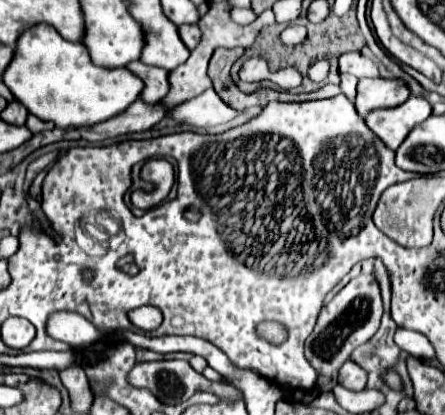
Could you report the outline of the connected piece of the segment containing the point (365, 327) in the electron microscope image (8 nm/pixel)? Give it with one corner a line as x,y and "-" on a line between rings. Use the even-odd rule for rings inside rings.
373,273
359,275
351,279
323,309
317,319
313,333
305,341
305,357
319,373
319,391
331,391
337,383
339,367
353,353
355,347
369,341
379,329
379,321
383,315
383,301
379,283

